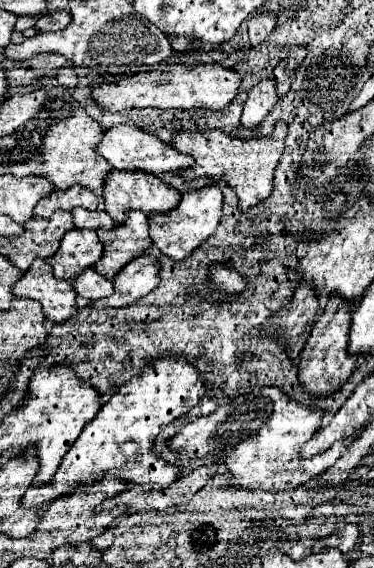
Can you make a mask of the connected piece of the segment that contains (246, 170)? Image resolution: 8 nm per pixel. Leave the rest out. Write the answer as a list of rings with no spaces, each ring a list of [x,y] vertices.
[[[276,122],[274,132],[268,136],[258,138],[236,138],[228,136],[222,130],[208,130],[208,132],[180,132],[174,136],[172,146],[184,154],[190,154],[194,158],[194,164],[186,170],[180,170],[182,178],[198,178],[198,176],[212,176],[222,178],[230,188],[238,194],[238,206],[240,210],[250,210],[258,202],[270,196],[272,192],[272,180],[274,180],[274,168],[284,152],[284,136],[280,136],[284,122]]]

